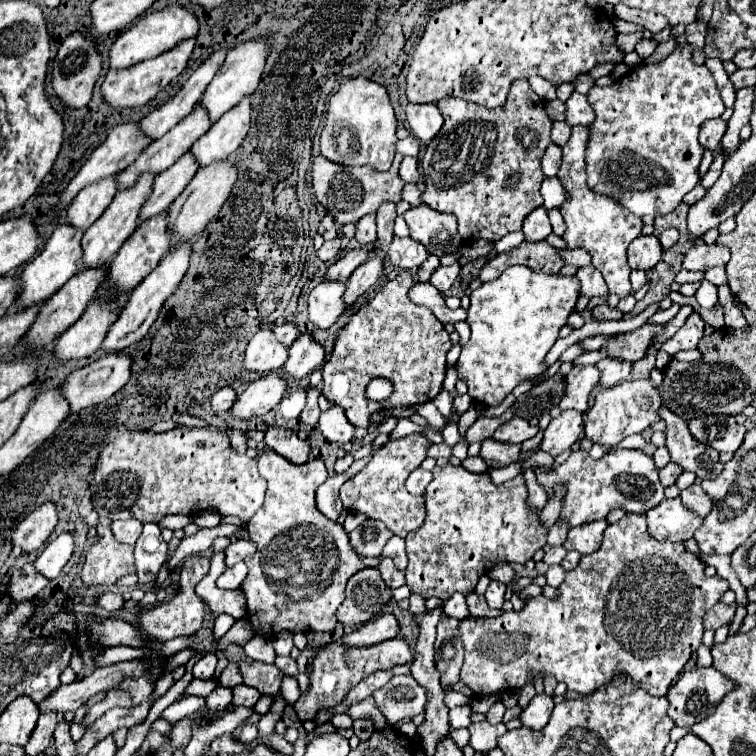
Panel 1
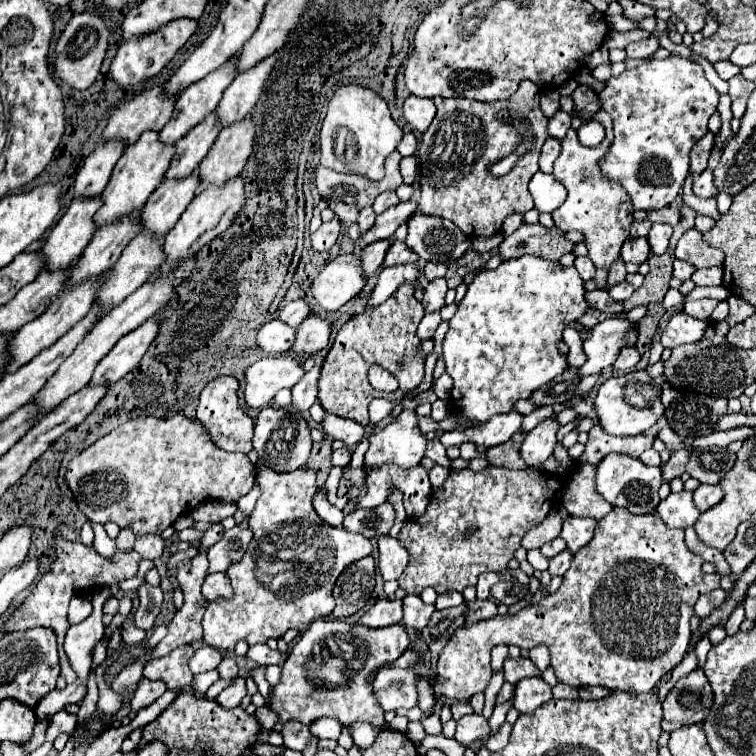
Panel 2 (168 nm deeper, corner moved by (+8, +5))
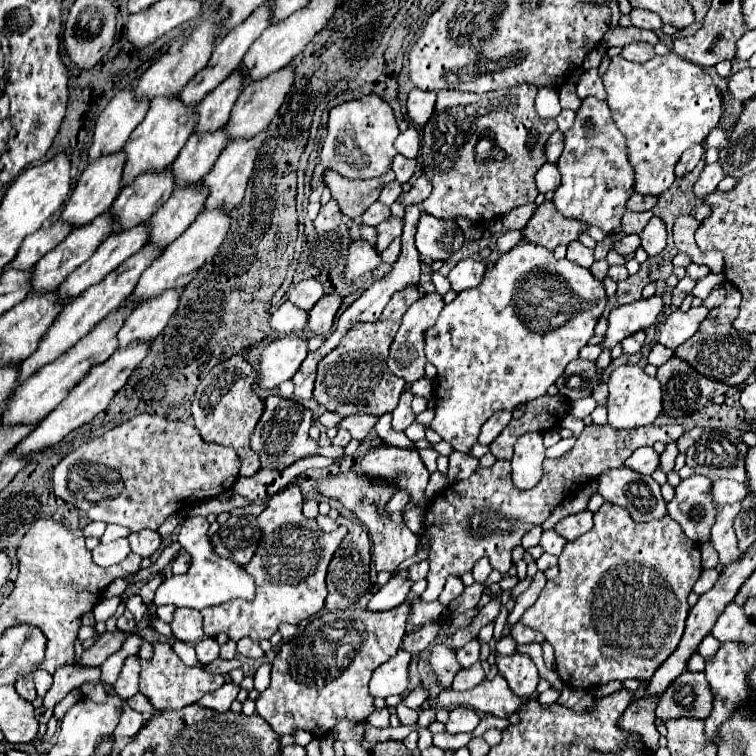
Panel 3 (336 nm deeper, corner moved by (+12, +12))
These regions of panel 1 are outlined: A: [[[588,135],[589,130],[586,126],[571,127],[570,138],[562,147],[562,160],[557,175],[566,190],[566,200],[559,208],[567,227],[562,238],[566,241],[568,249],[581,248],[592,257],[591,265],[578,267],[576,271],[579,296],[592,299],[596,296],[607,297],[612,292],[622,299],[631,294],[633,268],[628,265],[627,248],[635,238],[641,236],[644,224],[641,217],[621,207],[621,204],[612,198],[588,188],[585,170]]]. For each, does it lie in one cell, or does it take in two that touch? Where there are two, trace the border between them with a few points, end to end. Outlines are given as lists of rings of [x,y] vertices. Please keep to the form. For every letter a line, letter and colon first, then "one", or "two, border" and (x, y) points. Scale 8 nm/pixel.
A: two, border (591, 265), (602, 275), (609, 292)

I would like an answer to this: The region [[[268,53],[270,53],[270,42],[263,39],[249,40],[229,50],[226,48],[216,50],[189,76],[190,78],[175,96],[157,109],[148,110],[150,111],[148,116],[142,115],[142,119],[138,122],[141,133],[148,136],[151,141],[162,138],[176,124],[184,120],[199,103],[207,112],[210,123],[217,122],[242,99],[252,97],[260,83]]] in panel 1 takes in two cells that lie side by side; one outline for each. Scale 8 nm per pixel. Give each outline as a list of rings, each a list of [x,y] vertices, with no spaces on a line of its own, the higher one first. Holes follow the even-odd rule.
[[[263,39],[249,40],[227,51],[223,64],[220,65],[214,79],[208,84],[203,99],[201,99],[201,106],[207,112],[210,123],[217,122],[222,115],[228,110],[232,110],[242,99],[252,97],[260,83],[268,53],[270,53],[270,42]]]
[[[220,48],[212,53],[206,61],[201,64],[187,81],[181,86],[181,90],[168,102],[160,105],[157,109],[150,109],[150,114],[142,115],[138,127],[143,135],[153,140],[162,138],[164,134],[172,130],[176,124],[184,120],[196,104],[201,103],[204,91],[214,79],[216,72],[223,64],[228,49]]]

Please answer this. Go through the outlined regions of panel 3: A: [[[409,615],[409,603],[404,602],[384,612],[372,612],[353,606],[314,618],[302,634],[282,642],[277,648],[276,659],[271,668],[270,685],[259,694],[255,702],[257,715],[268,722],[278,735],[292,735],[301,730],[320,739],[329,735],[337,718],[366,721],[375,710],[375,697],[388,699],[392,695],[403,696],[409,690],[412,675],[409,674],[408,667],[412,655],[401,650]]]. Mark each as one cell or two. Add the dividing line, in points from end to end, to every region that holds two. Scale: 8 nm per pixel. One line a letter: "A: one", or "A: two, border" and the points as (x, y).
A: two, border (400, 649), (371, 674), (368, 680), (368, 688), (375, 696)

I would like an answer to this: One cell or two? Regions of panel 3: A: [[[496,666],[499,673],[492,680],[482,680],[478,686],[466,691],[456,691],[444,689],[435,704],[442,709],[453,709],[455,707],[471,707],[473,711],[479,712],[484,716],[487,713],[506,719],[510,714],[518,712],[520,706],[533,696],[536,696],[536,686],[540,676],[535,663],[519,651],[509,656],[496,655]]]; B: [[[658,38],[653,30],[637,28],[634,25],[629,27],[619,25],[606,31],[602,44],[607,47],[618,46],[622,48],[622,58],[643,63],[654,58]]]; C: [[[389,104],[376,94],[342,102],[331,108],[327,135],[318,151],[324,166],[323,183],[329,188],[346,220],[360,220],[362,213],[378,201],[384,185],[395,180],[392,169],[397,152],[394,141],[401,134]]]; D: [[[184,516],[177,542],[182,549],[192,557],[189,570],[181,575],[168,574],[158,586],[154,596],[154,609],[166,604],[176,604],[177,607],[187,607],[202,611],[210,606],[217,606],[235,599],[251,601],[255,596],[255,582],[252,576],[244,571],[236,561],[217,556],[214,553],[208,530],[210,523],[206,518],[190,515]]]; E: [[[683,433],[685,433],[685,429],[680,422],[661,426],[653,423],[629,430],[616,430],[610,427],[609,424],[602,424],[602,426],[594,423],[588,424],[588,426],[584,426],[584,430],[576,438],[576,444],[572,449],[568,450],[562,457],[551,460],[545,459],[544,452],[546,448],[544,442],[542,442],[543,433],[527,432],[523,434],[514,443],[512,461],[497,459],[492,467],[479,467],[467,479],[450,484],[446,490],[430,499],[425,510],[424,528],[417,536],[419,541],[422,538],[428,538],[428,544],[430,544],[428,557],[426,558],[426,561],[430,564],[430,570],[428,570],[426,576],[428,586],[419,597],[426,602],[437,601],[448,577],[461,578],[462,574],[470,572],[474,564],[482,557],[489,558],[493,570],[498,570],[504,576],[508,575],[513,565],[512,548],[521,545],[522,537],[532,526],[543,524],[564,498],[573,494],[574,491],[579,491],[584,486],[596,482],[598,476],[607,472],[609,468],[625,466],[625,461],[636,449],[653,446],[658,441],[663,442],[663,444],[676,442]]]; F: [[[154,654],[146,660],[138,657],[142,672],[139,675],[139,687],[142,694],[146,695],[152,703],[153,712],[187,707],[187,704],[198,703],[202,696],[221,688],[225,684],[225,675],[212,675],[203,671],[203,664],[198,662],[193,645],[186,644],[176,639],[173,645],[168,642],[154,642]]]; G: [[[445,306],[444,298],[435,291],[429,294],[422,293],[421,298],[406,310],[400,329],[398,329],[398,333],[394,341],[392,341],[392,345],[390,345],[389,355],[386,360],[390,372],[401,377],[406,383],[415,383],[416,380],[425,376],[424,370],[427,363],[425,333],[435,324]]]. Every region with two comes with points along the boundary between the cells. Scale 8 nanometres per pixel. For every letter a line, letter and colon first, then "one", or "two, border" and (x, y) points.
A: two, border (499, 672), (507, 685), (517, 695), (526, 698)
B: two, border (654, 45), (638, 40), (621, 47)
C: two, border (390, 169), (379, 176), (369, 178), (349, 178), (337, 171), (326, 170)
D: one
E: two, border (544, 458), (541, 477), (533, 486), (526, 489), (520, 489), (512, 482), (511, 461)
F: two, border (172, 646), (171, 648), (187, 665), (195, 665), (202, 668)
G: one

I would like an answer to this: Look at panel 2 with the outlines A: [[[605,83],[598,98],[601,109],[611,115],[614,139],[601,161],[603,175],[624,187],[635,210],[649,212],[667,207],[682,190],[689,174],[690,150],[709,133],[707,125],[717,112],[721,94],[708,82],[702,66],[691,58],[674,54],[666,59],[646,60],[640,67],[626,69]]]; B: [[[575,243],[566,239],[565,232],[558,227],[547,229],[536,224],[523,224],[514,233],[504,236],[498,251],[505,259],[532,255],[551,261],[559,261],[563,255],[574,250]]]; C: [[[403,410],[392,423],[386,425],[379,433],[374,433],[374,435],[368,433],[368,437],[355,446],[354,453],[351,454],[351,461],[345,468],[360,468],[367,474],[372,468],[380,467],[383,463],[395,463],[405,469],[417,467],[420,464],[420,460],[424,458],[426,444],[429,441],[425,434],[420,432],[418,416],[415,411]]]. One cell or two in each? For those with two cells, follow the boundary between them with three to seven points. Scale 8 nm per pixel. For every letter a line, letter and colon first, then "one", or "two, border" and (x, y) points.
A: one
B: one
C: two, border (368, 437), (369, 445), (364, 454), (362, 469)

